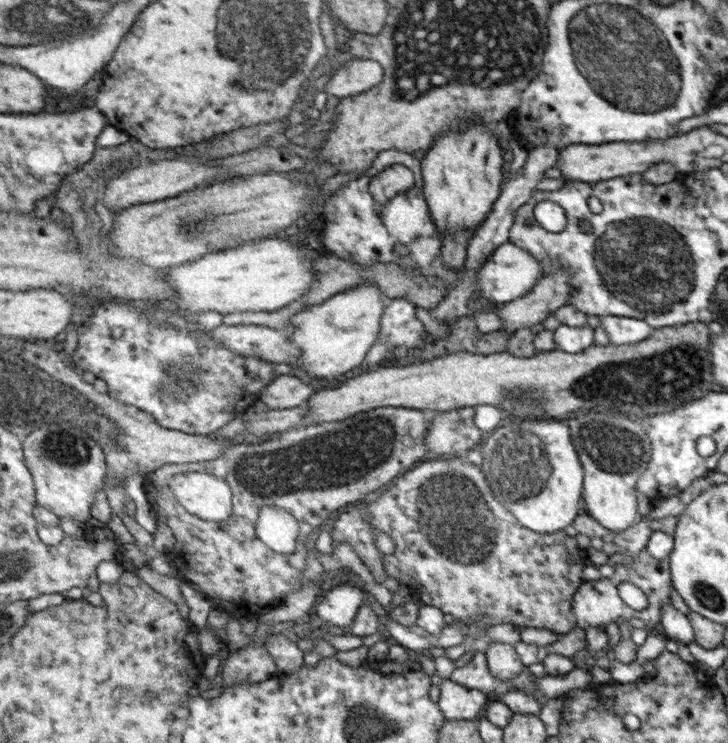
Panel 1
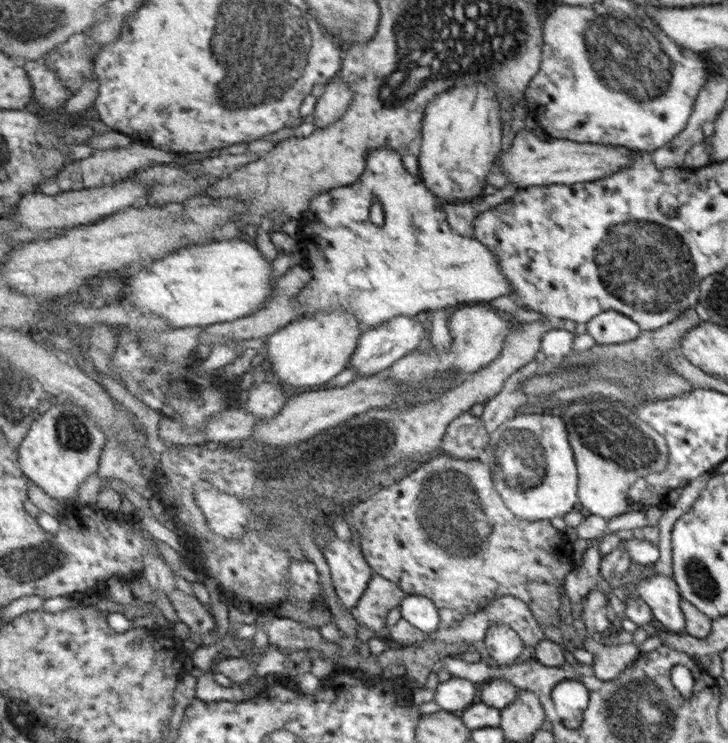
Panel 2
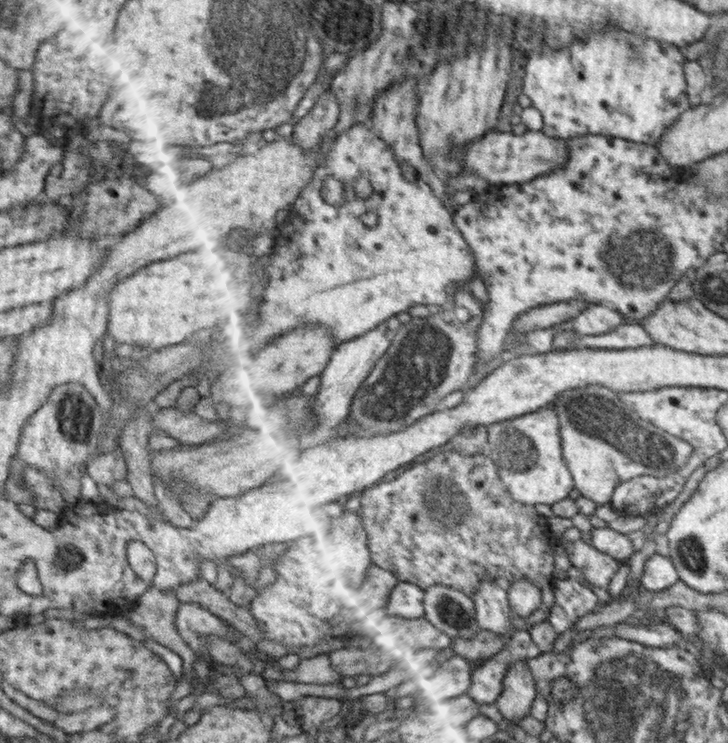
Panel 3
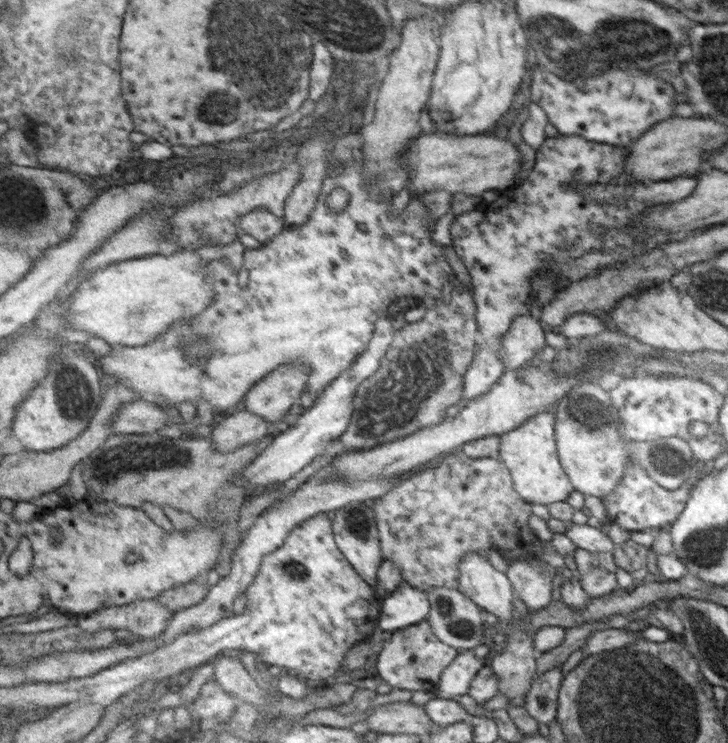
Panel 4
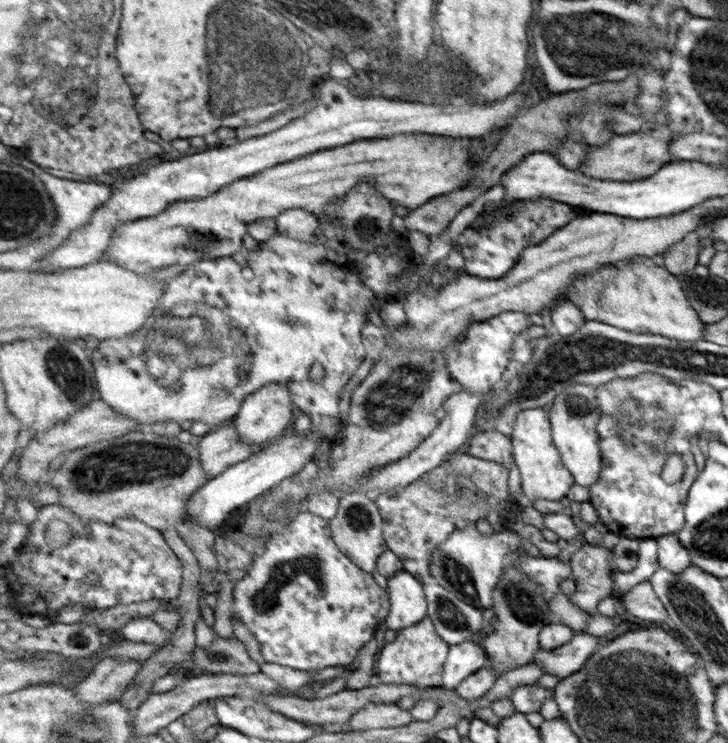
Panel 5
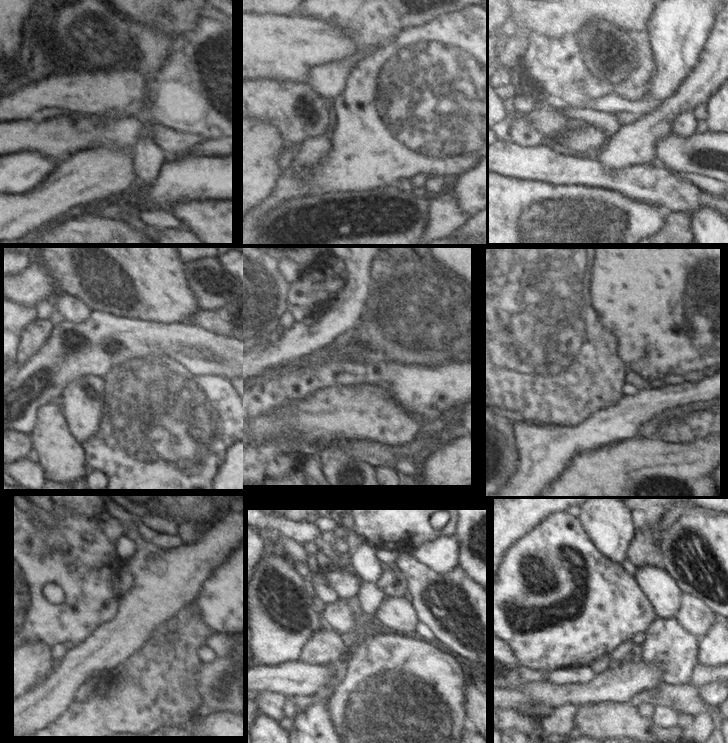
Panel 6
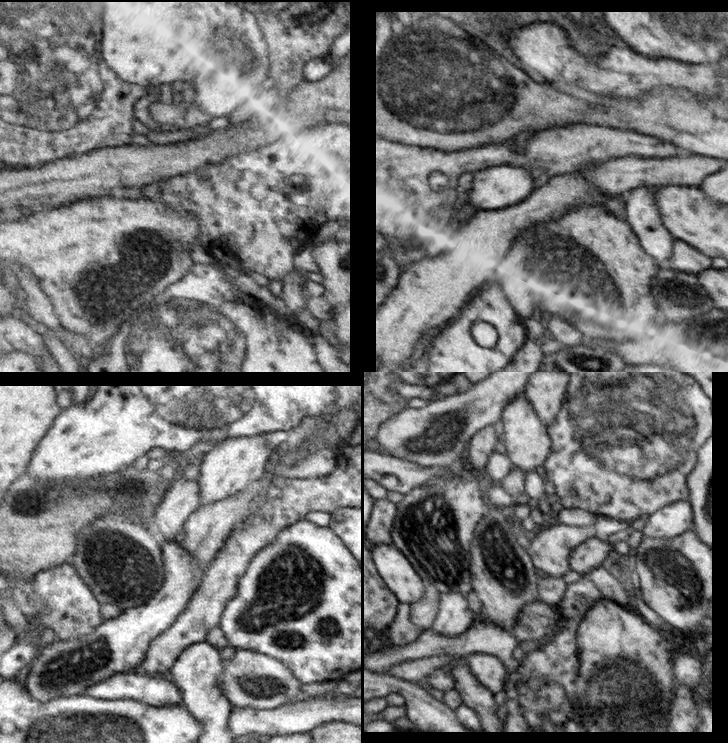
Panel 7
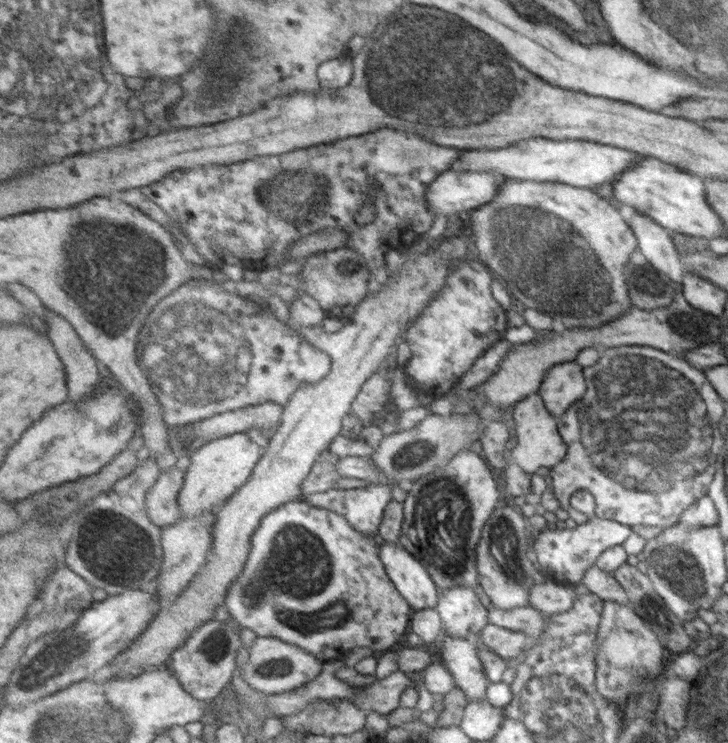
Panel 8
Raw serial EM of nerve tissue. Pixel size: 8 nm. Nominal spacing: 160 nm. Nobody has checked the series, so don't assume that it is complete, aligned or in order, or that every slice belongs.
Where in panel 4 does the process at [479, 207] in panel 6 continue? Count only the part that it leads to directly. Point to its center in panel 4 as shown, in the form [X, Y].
[271, 398]

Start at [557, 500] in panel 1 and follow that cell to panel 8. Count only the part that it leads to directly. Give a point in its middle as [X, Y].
[536, 445]

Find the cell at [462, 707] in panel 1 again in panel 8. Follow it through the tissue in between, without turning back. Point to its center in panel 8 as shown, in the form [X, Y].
[464, 617]

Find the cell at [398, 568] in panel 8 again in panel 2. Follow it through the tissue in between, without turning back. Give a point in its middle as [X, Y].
[418, 609]

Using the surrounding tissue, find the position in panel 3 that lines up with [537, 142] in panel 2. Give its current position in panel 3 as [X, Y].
[533, 135]

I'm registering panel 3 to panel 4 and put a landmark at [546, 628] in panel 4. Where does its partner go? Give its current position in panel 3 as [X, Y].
[542, 621]

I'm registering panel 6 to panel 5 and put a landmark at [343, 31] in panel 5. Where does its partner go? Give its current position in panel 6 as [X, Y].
[328, 268]

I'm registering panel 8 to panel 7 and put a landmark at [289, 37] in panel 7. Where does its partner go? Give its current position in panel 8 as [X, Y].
[308, 39]

